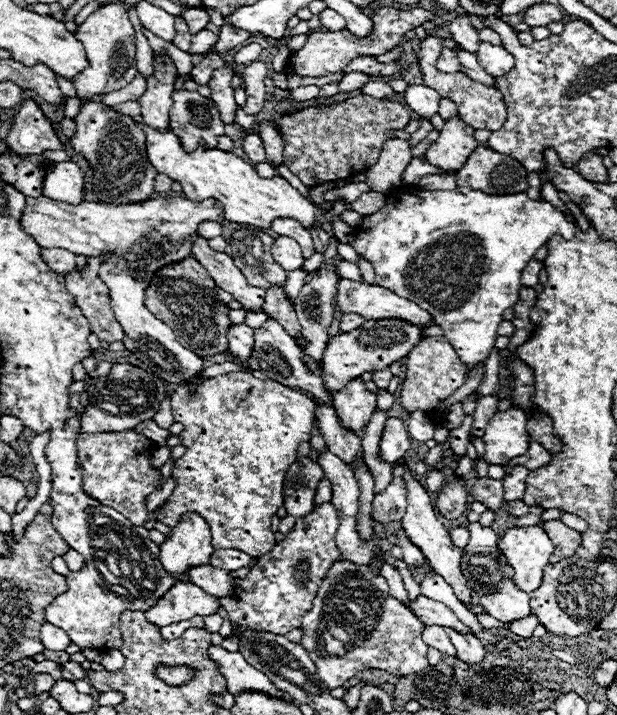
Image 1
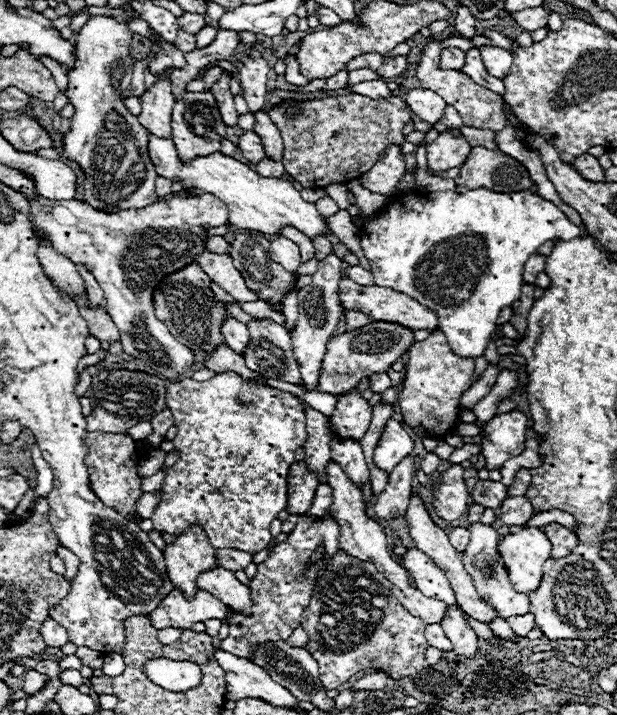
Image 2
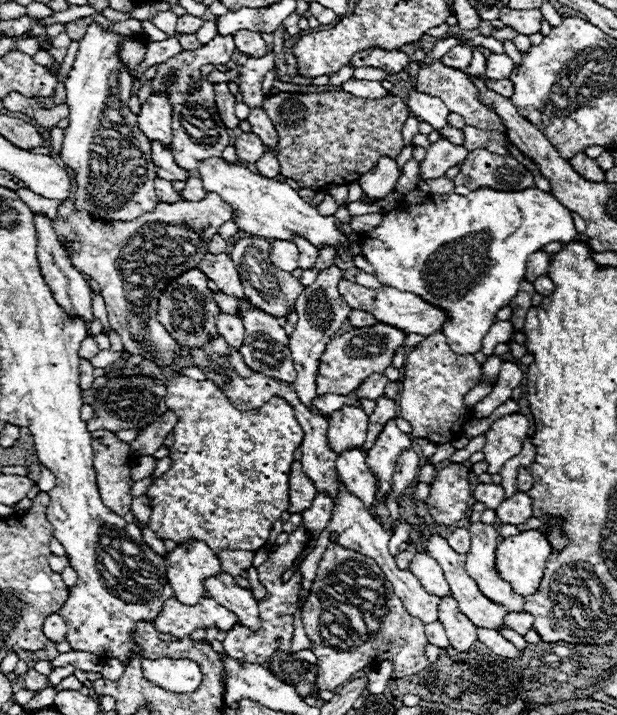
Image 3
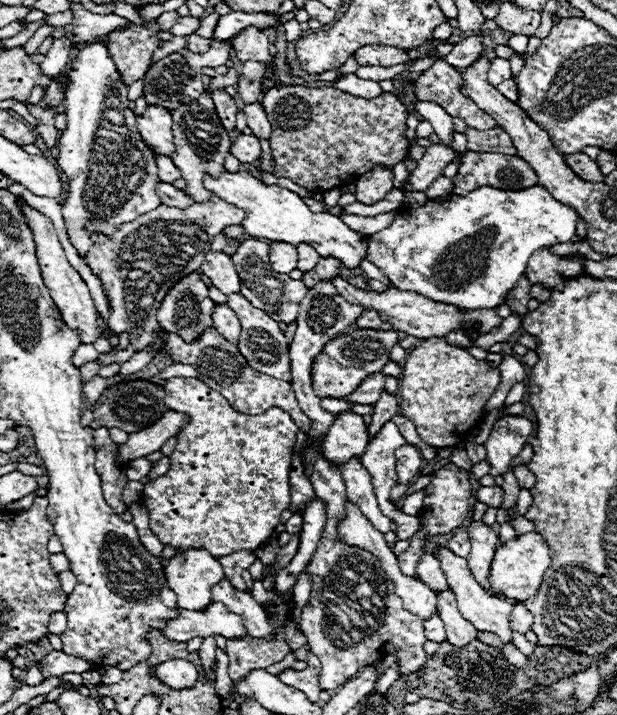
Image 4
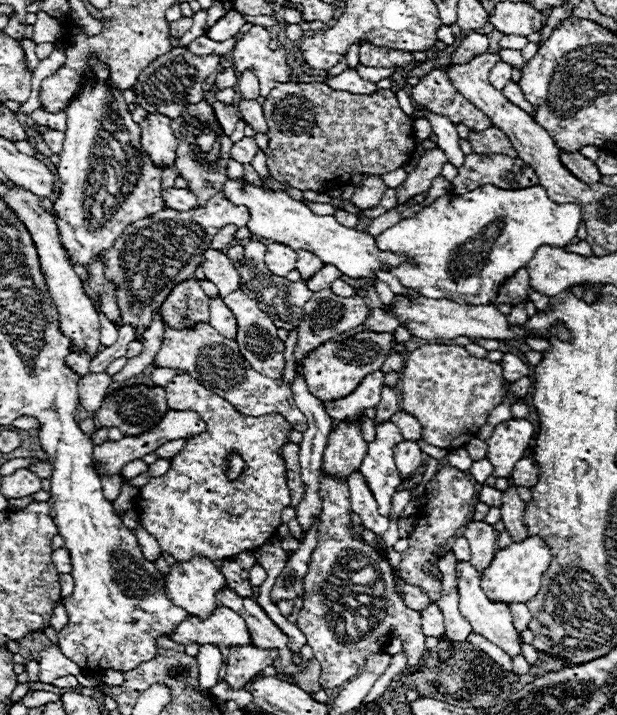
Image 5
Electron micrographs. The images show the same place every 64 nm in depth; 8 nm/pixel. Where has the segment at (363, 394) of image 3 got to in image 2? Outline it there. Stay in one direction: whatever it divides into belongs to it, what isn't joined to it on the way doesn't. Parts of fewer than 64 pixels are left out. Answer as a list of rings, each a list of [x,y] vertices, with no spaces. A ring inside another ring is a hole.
[[[380,372],[380,374],[372,374],[370,376],[370,386],[374,392],[384,392],[386,388],[390,388],[390,376],[386,372]]]

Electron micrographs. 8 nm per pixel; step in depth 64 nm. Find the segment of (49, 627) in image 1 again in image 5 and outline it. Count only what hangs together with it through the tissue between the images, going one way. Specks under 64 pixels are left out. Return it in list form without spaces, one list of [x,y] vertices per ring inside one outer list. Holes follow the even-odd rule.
[[[60,602],[60,604],[54,608],[52,616],[50,616],[50,626],[52,626],[56,632],[60,632],[66,624],[68,624],[68,612],[66,612],[64,604]]]

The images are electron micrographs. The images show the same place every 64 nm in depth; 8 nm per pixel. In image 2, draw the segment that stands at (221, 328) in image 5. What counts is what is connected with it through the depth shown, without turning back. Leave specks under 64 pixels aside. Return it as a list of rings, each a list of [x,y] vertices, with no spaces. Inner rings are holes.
[[[226,318],[224,324],[222,324],[222,334],[224,334],[224,340],[226,344],[238,352],[238,354],[244,354],[248,342],[250,342],[250,332],[248,332],[248,326],[238,322],[236,318]]]

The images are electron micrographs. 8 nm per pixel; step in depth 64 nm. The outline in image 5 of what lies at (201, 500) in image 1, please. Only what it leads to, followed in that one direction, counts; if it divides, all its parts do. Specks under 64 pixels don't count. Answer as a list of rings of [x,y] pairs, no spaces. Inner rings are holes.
[[[174,376],[164,386],[164,390],[166,402],[172,410],[194,410],[206,422],[206,430],[194,438],[186,438],[184,448],[170,460],[170,470],[160,478],[150,478],[150,482],[140,488],[136,510],[142,516],[142,526],[158,540],[162,552],[172,554],[180,562],[198,554],[210,560],[224,560],[262,546],[282,524],[280,512],[290,506],[290,488],[286,486],[286,464],[280,454],[280,446],[290,442],[288,432],[292,426],[284,420],[282,414],[266,414],[258,418],[244,416],[236,412],[234,406],[224,398],[210,392],[190,376]],[[230,452],[238,452],[246,462],[242,474],[236,480],[226,478]]]

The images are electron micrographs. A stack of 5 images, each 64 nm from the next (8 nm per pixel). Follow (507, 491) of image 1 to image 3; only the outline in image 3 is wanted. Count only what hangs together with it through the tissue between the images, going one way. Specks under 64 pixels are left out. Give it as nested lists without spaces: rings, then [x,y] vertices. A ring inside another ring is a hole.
[[[520,468],[518,470],[518,478],[516,478],[516,486],[518,486],[518,492],[528,492],[532,488],[534,480],[530,476],[530,472],[526,468]]]

